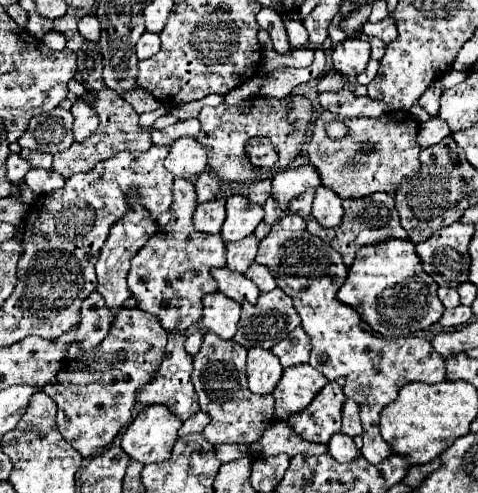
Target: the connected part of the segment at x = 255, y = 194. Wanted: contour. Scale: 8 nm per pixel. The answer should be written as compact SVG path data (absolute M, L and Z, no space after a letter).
M254 181L250 185L250 193L248 193L248 201L254 205L264 205L264 201L270 197L270 181Z

